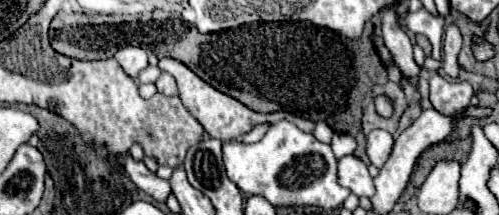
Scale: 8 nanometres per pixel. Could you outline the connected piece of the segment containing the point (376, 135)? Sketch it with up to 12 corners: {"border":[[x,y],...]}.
{"border":[[385,130],[367,136],[367,156],[383,168],[393,150],[393,136]]}

